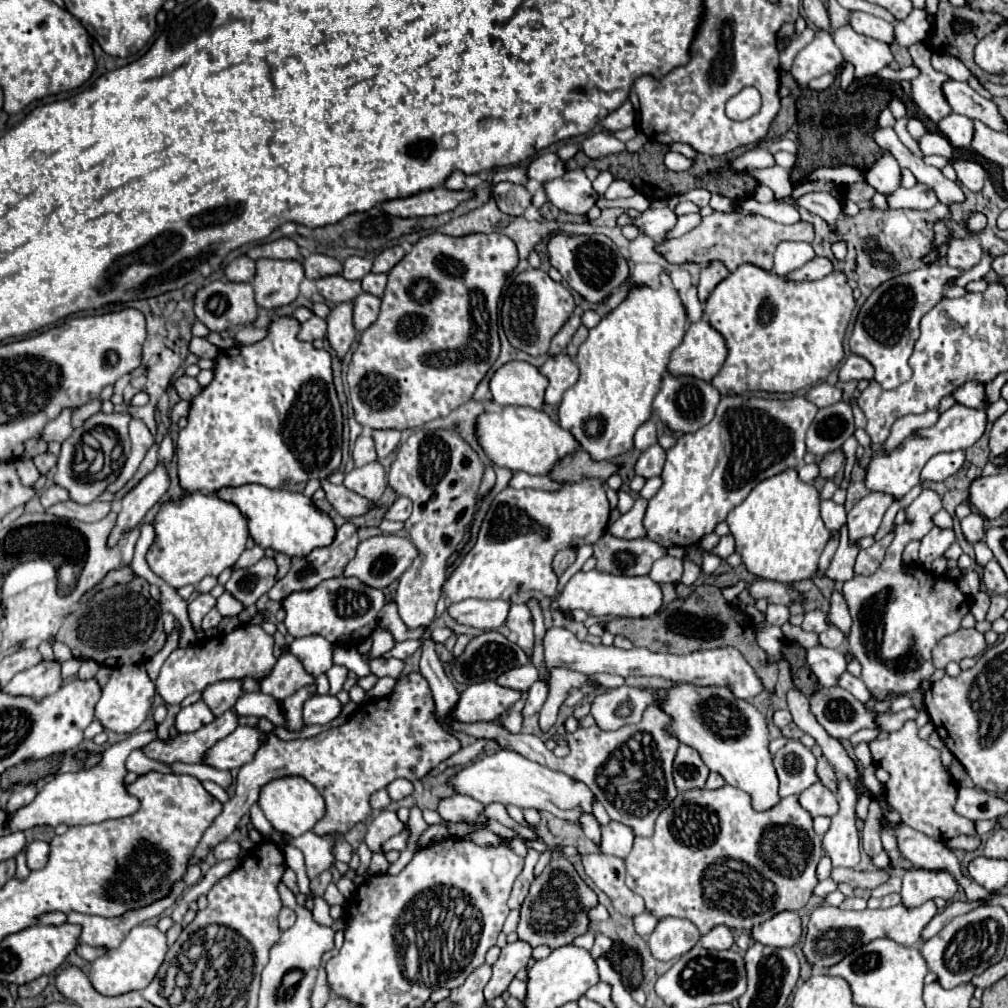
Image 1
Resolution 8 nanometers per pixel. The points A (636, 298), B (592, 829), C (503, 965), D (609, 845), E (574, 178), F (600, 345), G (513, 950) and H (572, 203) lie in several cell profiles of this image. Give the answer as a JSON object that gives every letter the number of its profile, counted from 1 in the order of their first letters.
{"A":1,"B":2,"C":3,"D":4,"E":5,"F":1,"G":3,"H":5}

